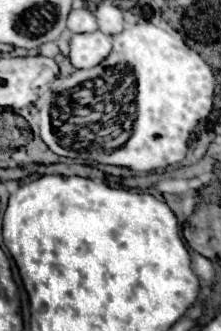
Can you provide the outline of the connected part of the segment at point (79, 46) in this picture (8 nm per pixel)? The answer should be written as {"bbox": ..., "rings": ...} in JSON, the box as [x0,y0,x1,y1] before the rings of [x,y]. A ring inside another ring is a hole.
{"bbox":[69,31,111,69],"rings":[[[93,31],[93,33],[81,33],[73,35],[71,39],[71,53],[69,61],[77,69],[91,69],[99,65],[107,55],[111,53],[111,37]]]}

